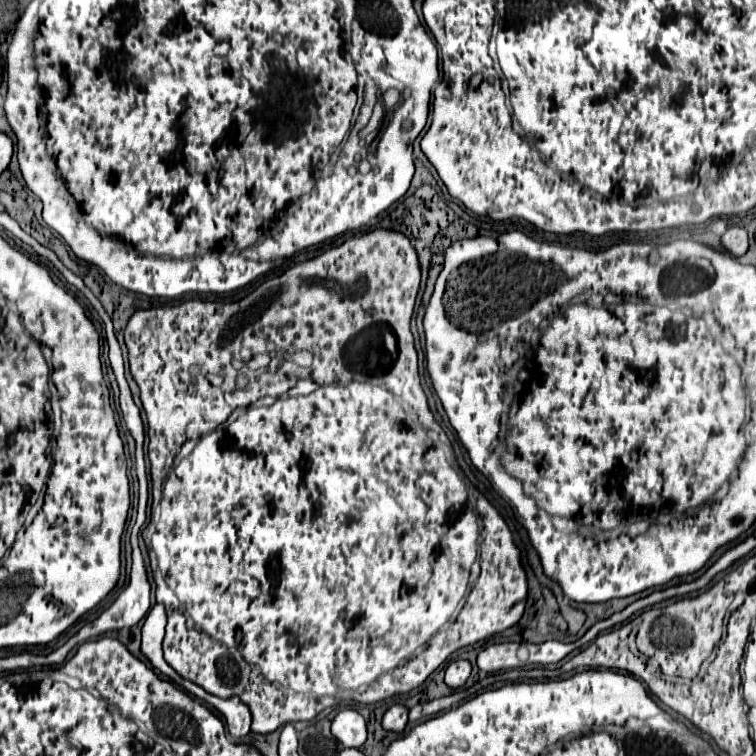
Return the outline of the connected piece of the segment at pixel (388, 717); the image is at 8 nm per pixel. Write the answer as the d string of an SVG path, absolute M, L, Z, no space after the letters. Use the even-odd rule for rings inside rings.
M391 706L385 716L383 716L383 728L389 730L389 732L403 732L405 724L407 724L407 708L405 706Z

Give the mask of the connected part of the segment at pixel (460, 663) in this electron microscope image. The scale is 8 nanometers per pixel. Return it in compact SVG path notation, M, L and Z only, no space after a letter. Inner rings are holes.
M457 660L457 662L449 664L449 668L445 672L445 684L449 688L457 690L457 688L461 688L467 682L469 674L471 674L471 664L467 660Z

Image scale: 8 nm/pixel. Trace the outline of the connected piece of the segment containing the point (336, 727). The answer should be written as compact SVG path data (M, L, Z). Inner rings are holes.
M343 708L337 712L331 724L331 734L345 746L345 748L359 748L367 740L367 726L359 712L351 708Z

